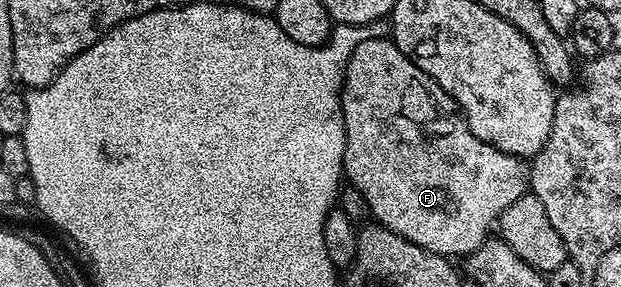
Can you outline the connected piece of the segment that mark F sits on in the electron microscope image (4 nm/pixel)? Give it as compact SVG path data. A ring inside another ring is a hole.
M391 38L360 41L356 46L354 53L348 58L344 87L340 90L340 108L344 114L344 132L346 133L343 178L354 189L358 189L362 197L366 197L366 205L370 205L371 218L375 222L398 233L398 237L406 237L406 241L414 241L414 245L422 245L422 249L430 253L438 253L445 257L457 257L456 255L467 257L474 254L485 239L493 234L500 214L510 209L510 205L514 205L514 201L518 201L518 197L522 197L529 190L530 171L525 160L519 155L502 153L494 149L494 145L486 145L486 141L474 137L470 125L464 119L463 111L456 106L455 101L429 75L422 73L422 69L418 69L418 65L414 65L414 61L410 61L410 57L406 57L406 53L402 53L402 49L398 49Z

